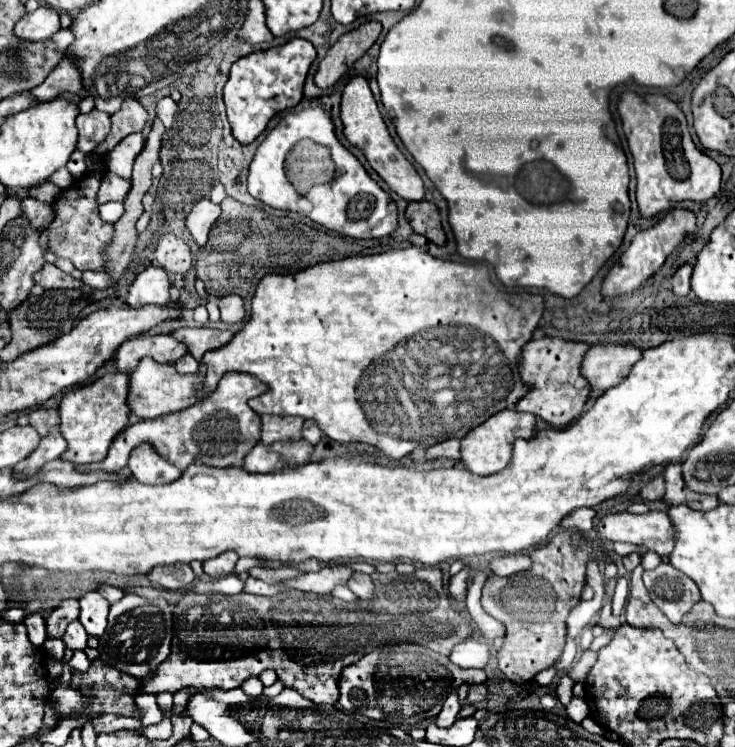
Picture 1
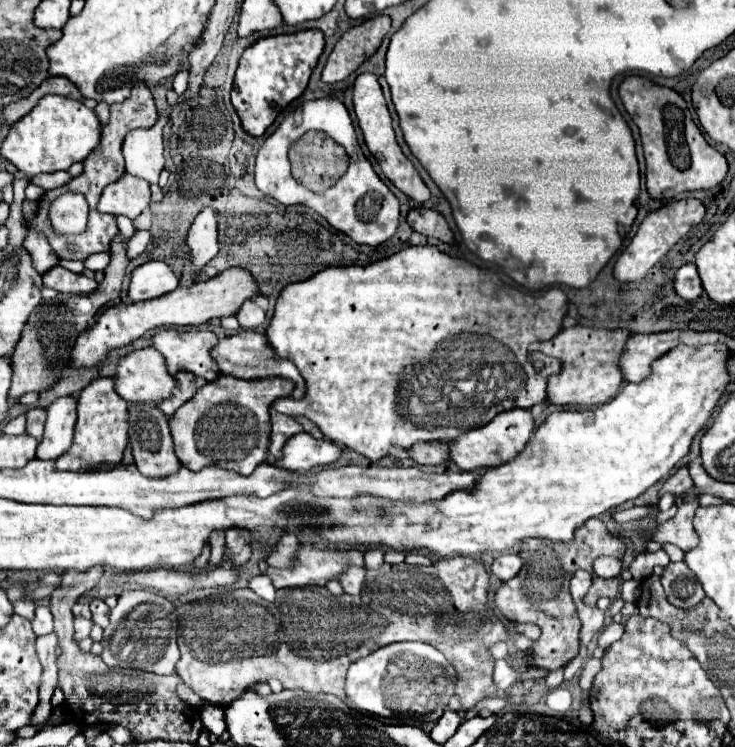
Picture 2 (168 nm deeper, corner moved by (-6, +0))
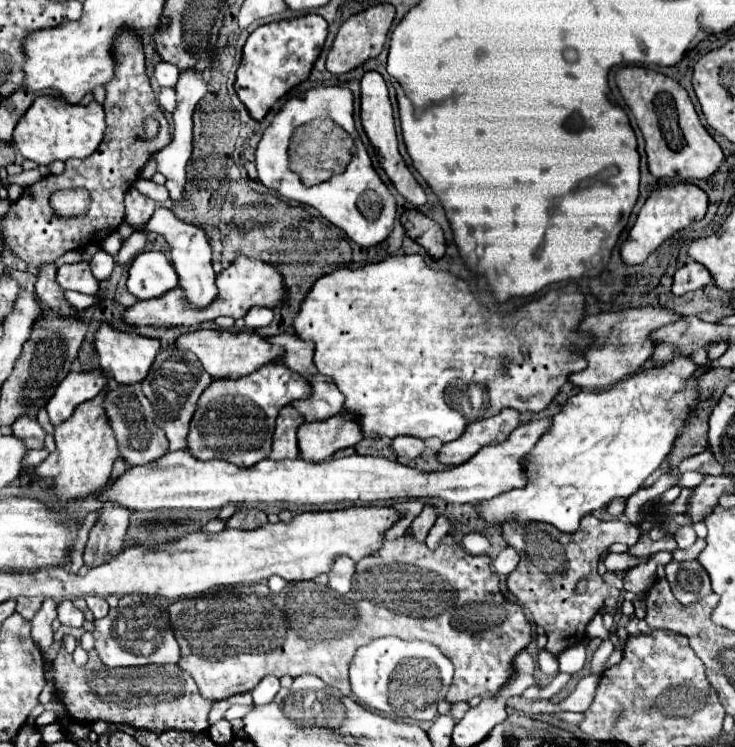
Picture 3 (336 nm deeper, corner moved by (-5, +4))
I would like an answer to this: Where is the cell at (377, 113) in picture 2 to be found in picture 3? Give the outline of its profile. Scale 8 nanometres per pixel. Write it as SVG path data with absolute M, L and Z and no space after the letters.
M367 72L361 80L361 122L365 128L365 134L369 138L369 142L373 144L373 148L377 150L381 168L385 170L385 174L389 176L391 184L395 186L395 190L415 208L421 208L427 202L427 196L423 192L423 188L417 184L417 180L413 178L411 170L407 168L405 160L399 154L399 146L397 146L397 134L395 134L395 126L393 126L393 108L389 102L389 94L387 94L387 84L383 80L383 76L379 72Z

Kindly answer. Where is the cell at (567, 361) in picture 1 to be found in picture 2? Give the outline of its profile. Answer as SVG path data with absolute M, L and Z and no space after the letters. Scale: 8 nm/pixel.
M572 326L560 330L554 338L540 342L536 350L542 350L548 356L560 358L562 370L548 378L548 402L558 406L576 406L590 408L612 400L622 384L622 374L616 366L618 354L622 354L622 346L630 334L626 330L606 330L606 328L586 328Z

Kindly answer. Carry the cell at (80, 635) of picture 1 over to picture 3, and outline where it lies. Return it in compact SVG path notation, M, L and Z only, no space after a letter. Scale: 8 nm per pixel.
M63 600L59 604L59 622L63 626L71 626L71 628L81 628L83 626L83 612L79 608L73 606L71 600Z

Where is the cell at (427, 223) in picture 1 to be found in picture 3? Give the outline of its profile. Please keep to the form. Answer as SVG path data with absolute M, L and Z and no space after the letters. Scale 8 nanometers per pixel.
M405 210L401 214L401 224L411 240L421 244L431 258L441 258L445 252L441 228L417 210Z

